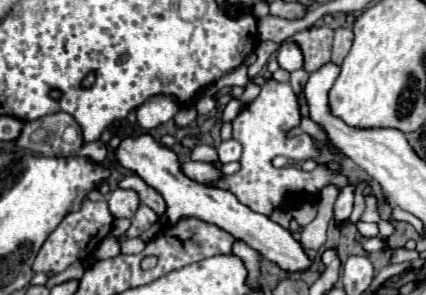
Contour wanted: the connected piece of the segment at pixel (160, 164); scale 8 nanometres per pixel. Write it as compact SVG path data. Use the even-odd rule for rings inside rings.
M150 135L124 139L116 149L116 159L120 161L122 167L140 175L150 187L154 187L164 197L166 211L160 217L160 223L164 227L172 227L182 217L194 217L228 231L234 239L244 241L246 245L256 249L260 255L276 263L286 273L302 273L310 269L312 259L306 255L302 245L292 237L288 229L280 227L270 217L260 215L250 207L246 207L244 203L240 203L232 191L210 187L204 183L194 183L190 177L182 175L182 163L178 161L178 155L172 149L158 145Z

